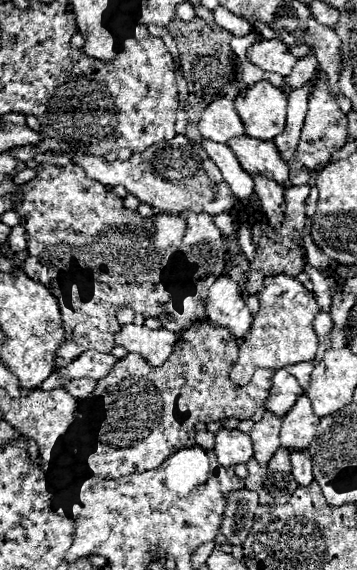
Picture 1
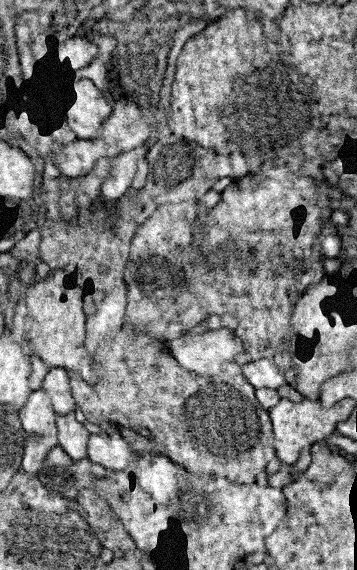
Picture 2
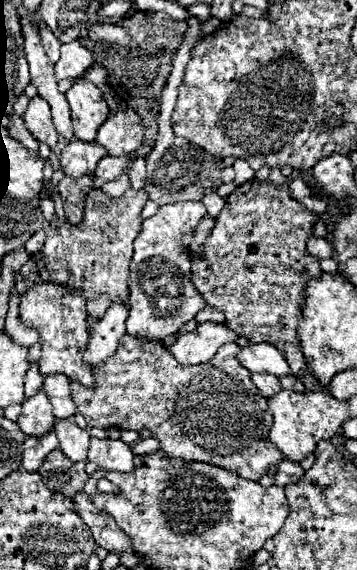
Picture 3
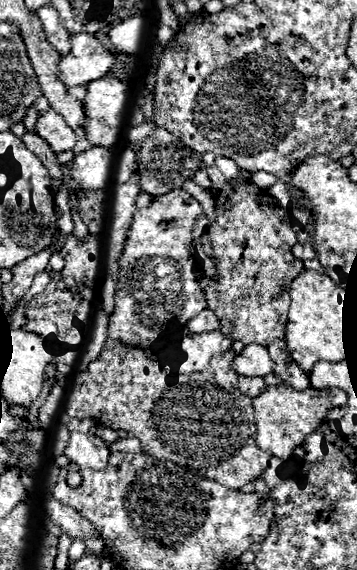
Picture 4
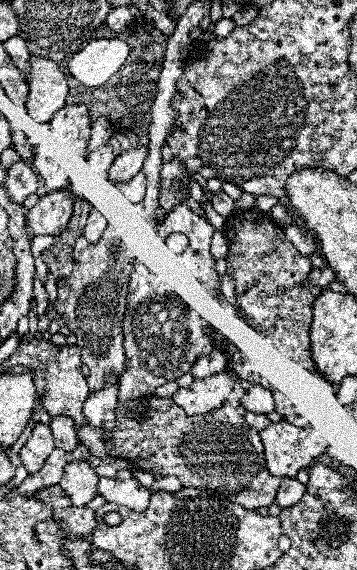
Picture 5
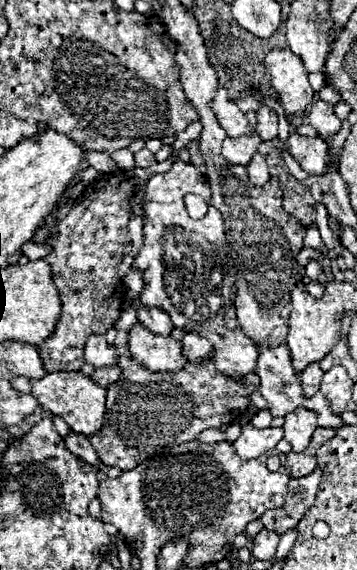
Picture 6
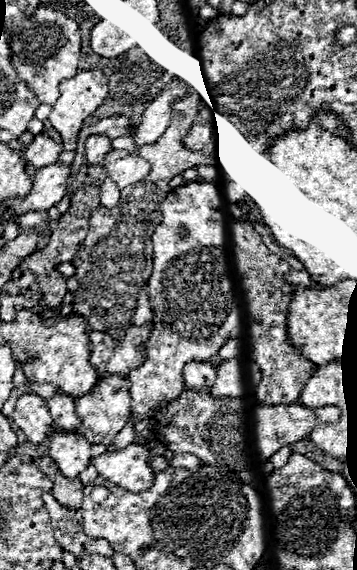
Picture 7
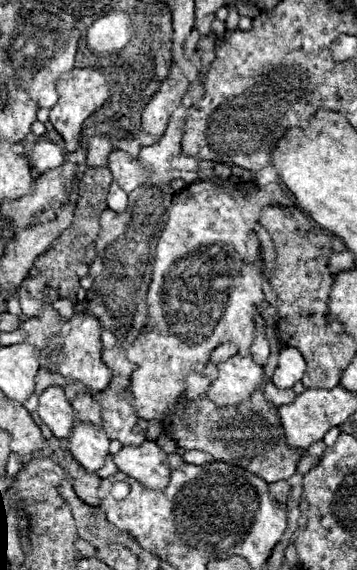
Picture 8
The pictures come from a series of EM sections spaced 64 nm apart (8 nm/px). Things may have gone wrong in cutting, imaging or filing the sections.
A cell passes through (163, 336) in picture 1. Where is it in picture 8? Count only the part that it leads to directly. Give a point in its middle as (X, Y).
(239, 376)

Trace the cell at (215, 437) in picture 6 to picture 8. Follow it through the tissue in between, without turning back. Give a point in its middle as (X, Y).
(197, 458)

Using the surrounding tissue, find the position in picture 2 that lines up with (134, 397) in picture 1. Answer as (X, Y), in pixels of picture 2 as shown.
(220, 405)

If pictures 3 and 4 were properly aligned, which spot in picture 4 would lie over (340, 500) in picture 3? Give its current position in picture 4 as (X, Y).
(340, 494)

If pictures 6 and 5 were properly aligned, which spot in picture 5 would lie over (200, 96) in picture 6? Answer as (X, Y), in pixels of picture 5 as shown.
(165, 129)

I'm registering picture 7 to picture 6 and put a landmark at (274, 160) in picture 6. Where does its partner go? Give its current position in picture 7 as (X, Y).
(92, 183)

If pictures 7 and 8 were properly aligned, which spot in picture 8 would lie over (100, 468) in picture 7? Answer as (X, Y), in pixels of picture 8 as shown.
(119, 464)

